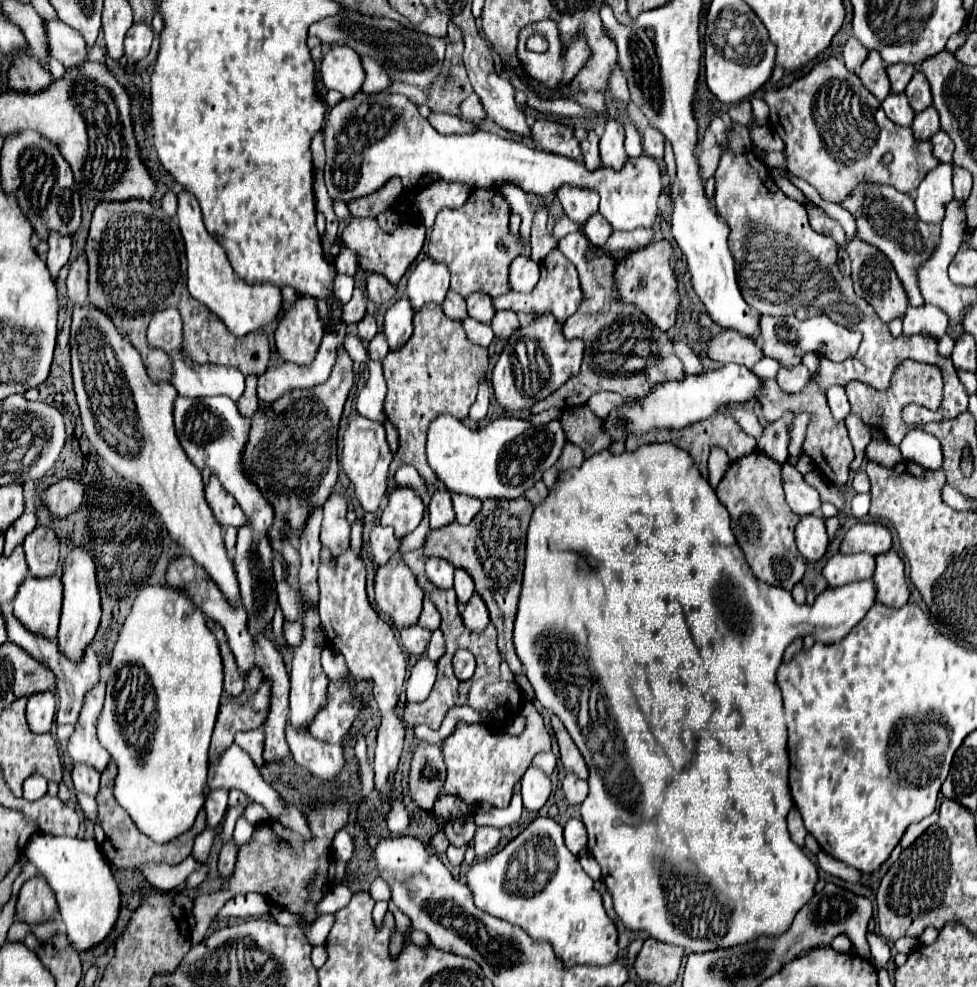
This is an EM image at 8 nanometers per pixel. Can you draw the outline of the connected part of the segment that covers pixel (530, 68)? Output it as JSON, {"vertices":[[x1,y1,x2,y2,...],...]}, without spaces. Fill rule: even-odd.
{"vertices":[[542,20,542,22,536,22,532,26,526,26,522,32,520,32,520,40,518,40,518,58,522,62,522,68,526,70,528,76,544,82,546,86,550,86,554,92,558,90,558,82,570,82,574,78,574,74,584,66,584,62,588,60,590,56,590,50,586,46,586,40,582,36,578,36,576,42,572,42,572,46,566,50,566,54,562,54,562,44,560,44,560,38,558,38,558,28,556,28,556,22,552,20],[532,34,540,34,548,40,548,50,542,52,542,54,536,54,536,52,530,52,526,48,526,40,532,36]]}

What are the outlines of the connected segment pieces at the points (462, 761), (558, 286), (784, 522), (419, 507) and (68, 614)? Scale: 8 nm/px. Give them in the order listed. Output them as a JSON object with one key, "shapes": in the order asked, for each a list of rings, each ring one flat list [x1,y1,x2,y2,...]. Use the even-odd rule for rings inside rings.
{"shapes":[[[524,702,520,714,526,716,526,730,516,738,512,738,506,732,488,732,480,724,460,722,456,726,456,730,446,738,444,744,444,762,448,766,448,778,444,786,446,794,458,794,470,804,490,802,496,808,506,808,510,804,514,784,530,766,532,756,550,750,550,734,538,710,530,702],[538,720,540,726,532,726]],[[552,250,542,262,540,284,530,294,506,292,498,296,498,300,494,300,494,306,496,310,514,310,514,312,526,312,532,316,552,312,558,322,564,322,568,316,572,316,580,308,582,300,584,300,584,290,580,286,576,268,572,266,572,262,568,262,568,258,564,258,564,254,560,254,560,250]],[[760,452,746,454,728,466,716,494,730,512,732,532,756,578,792,590,804,576,804,558,794,544,794,528,800,516,794,514,784,500,780,464]],[[398,486,388,494,388,506,380,516,382,526,392,526,398,540,412,532,424,516,424,504,412,488]],[[76,548,64,560,64,602,62,602,62,616,60,616,60,632,58,632,58,646,62,654,66,654,72,662,80,662,84,658,84,650,90,646,96,628,100,624,100,596,96,584,96,568,90,552]]]}

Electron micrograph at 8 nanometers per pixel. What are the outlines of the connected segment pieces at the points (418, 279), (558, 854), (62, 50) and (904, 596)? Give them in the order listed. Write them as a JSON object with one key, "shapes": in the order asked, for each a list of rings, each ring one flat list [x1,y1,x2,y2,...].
{"shapes":[[[424,258,410,274,408,286,406,286,406,296,414,312,418,312,428,302,442,304,448,292,448,282,450,282,448,268,440,262]],[[536,818,498,854,470,866,466,882,480,910,518,924,534,940,552,944,564,968,578,964,606,966,616,960,616,926,604,912,602,896,594,890,592,878,566,848,562,826,556,820]],[[60,20,48,22,48,44,52,58,60,60,66,68,80,68,86,62,88,46,78,30,72,30]],[[894,550,876,556,876,570,872,580,876,586,878,604,890,608,902,608,906,604,910,594,904,578,904,564]]]}

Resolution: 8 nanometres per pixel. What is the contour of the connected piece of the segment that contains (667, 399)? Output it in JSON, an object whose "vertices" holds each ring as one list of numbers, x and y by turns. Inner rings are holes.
{"vertices":[[726,364,718,370,704,370,696,376,684,376,684,380,660,382,652,386,640,398,628,398,622,406,614,408,608,418,600,420,604,432,612,436,612,440,626,440,630,434,646,434,656,428,684,428,694,422,706,420,718,414,722,408,732,404,744,404,756,400,764,388,764,378,756,376,752,370,740,364]]}

